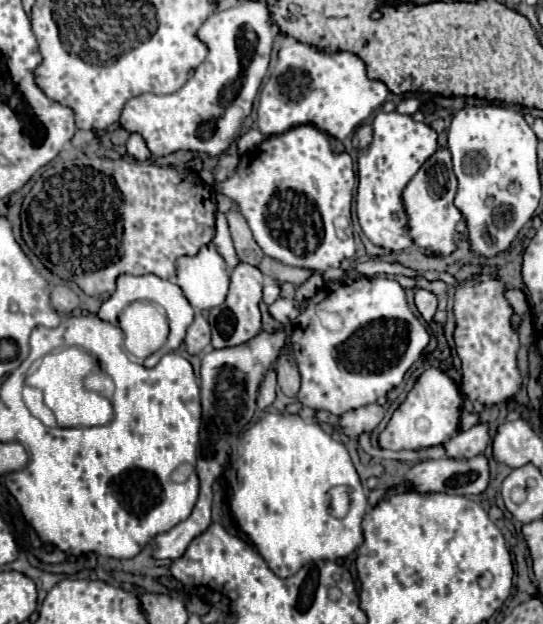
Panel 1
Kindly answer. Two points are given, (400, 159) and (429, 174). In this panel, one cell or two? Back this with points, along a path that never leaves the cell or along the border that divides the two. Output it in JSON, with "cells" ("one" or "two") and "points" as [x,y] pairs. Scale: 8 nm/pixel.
{"cells":"two","points":[[413,246],[413,241],[408,235],[407,215],[402,203],[402,193],[405,186],[411,181],[411,178],[417,174],[421,166],[438,149]]}

